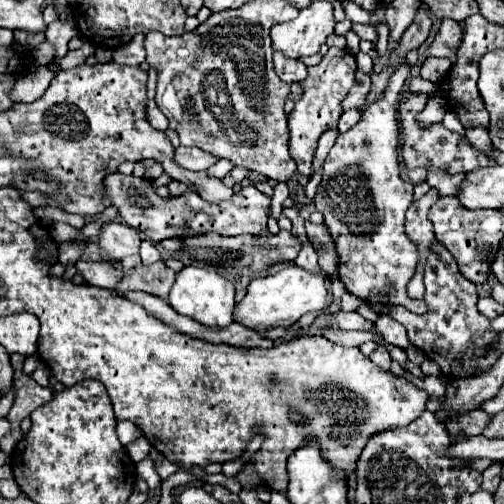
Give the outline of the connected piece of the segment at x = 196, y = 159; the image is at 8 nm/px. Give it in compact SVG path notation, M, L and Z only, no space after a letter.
M179 146L175 150L175 162L187 170L207 170L209 166L213 166L219 158L209 154L209 152L203 152L201 148L185 148L185 146Z

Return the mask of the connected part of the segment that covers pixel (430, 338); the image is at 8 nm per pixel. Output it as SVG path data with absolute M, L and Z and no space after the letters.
M433 240L431 254L425 262L423 282L425 302L429 306L427 314L415 316L403 306L391 306L391 318L405 326L411 344L423 350L425 356L439 366L441 374L447 380L479 376L491 370L495 360L501 356L501 350L495 350L495 344L499 342L499 332L491 330L489 318L485 318L477 310L475 284L461 276L455 258L439 240Z

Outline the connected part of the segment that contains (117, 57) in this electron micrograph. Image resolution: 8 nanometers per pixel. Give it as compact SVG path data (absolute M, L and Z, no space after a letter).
M137 34L129 44L115 48L115 50L113 50L113 62L119 62L119 64L131 64L131 66L143 64L145 58L147 58L143 40L145 40L143 34Z

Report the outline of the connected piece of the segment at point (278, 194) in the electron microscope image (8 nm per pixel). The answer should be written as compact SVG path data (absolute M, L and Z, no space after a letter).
M279 182L274 187L274 194L271 200L272 216L278 220L282 215L283 203L289 197L288 185L285 182Z

